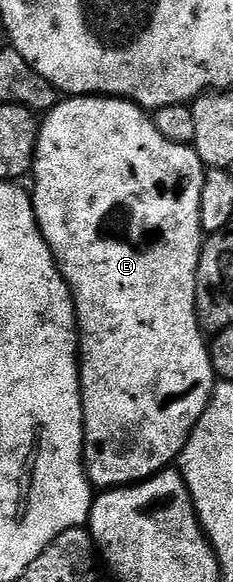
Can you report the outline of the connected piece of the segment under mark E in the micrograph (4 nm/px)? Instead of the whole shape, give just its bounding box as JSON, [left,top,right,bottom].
[32,95,216,490]

